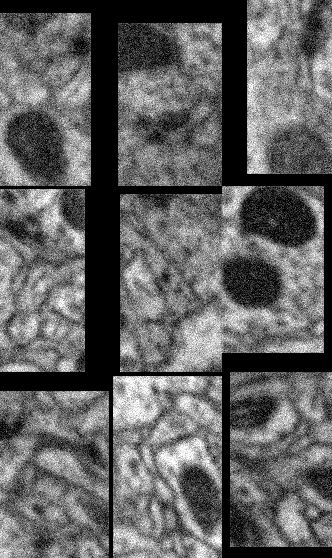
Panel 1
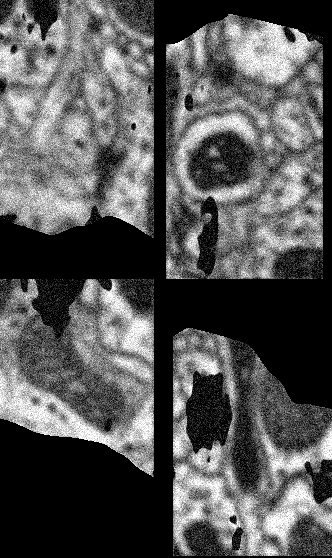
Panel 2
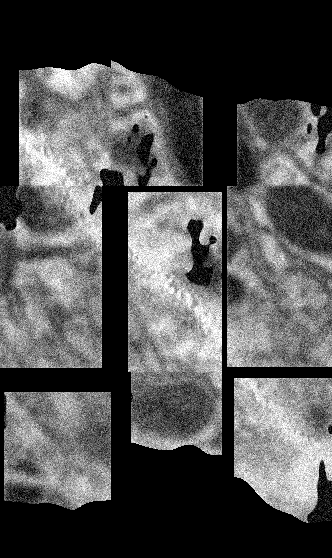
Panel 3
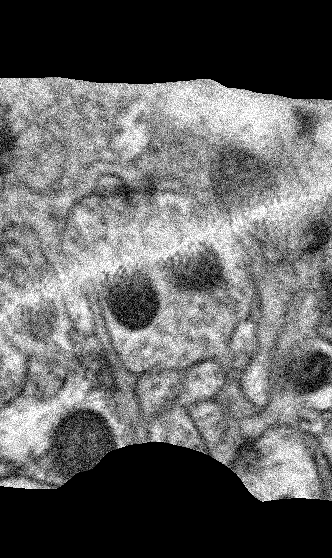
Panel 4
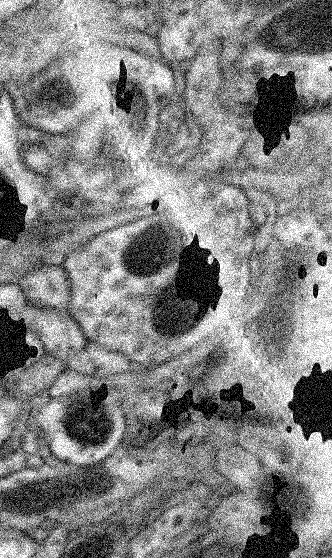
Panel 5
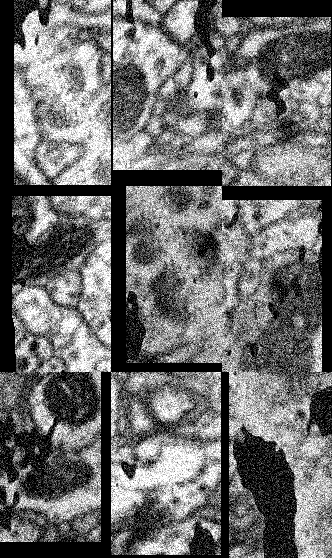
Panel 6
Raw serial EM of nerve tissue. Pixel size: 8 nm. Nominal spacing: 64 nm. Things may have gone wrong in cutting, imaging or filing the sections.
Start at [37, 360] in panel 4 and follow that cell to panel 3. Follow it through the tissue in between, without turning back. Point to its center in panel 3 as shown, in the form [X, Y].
[307, 150]

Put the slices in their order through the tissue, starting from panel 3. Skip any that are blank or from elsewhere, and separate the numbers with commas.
3, 6, 2, 5, 4, 1

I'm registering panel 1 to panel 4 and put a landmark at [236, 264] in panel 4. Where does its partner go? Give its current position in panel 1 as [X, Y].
[248, 321]

